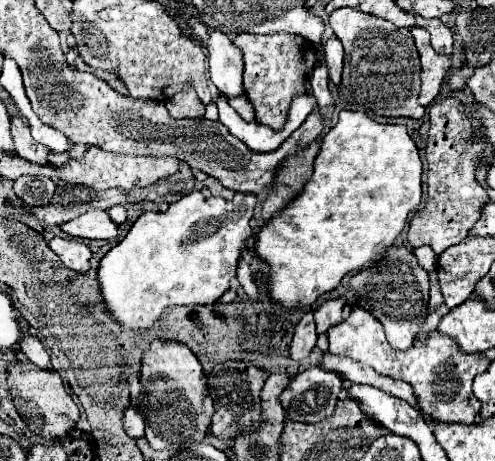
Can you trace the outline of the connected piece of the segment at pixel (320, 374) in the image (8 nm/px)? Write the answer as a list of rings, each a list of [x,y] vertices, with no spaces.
[[[310,367],[298,373],[280,393],[278,401],[290,421],[318,423],[330,417],[342,391],[342,379],[322,367]]]

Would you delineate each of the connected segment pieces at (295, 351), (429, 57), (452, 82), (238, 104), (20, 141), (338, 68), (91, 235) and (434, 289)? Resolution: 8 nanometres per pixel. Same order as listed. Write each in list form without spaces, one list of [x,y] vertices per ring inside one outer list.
[[[304,313],[302,321],[298,323],[298,327],[294,331],[294,339],[290,343],[290,357],[294,361],[308,357],[312,347],[316,345],[316,339],[318,339],[318,333],[316,333],[314,317],[312,317],[312,313]]]
[[[414,27],[412,37],[414,37],[416,49],[418,49],[420,67],[422,67],[422,73],[420,73],[422,87],[420,87],[418,103],[428,107],[436,99],[436,95],[440,93],[440,85],[444,81],[444,75],[450,69],[450,57],[432,51],[430,35],[422,27]]]
[[[462,65],[458,71],[454,71],[454,73],[450,75],[450,79],[448,79],[450,91],[456,93],[456,91],[464,89],[464,87],[466,87],[466,79],[470,77],[470,73],[472,73],[472,69],[466,69],[466,65]]]
[[[244,93],[238,95],[238,97],[228,97],[228,103],[236,109],[236,113],[242,119],[246,119],[246,121],[252,121],[254,119],[254,107],[252,107],[252,103],[248,101],[248,97]]]
[[[12,117],[12,139],[16,145],[16,153],[32,163],[48,163],[48,149],[40,147],[28,131],[28,125],[20,117]]]
[[[332,37],[326,45],[324,45],[324,61],[330,73],[330,81],[334,85],[340,85],[340,75],[342,75],[342,57],[344,57],[344,49],[342,43]]]
[[[88,209],[84,215],[64,223],[60,229],[82,239],[114,239],[118,233],[118,227],[102,209]]]
[[[436,271],[430,273],[430,307],[440,307],[444,301],[442,301],[442,295],[440,295],[440,285],[438,285],[438,279],[436,279]]]

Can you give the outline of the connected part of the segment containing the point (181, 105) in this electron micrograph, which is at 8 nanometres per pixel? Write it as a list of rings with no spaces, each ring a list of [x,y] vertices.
[[[184,87],[182,93],[174,95],[164,105],[172,117],[204,117],[204,109],[206,109],[200,103],[200,99],[196,99],[192,87]]]

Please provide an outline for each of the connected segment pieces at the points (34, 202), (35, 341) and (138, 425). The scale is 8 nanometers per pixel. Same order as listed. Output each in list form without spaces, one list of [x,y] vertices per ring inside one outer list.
[[[20,177],[14,181],[14,193],[26,207],[46,207],[54,197],[56,183],[50,177]]]
[[[24,333],[22,341],[20,341],[20,349],[36,367],[40,367],[40,369],[48,369],[50,367],[50,355],[48,355],[48,351],[44,349],[42,341],[36,335]]]
[[[128,405],[128,407],[124,409],[122,423],[124,423],[124,429],[126,429],[126,433],[128,433],[132,439],[144,437],[144,421],[142,421],[142,417],[136,413],[134,405]]]

